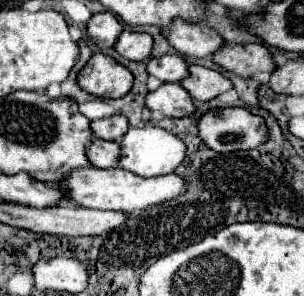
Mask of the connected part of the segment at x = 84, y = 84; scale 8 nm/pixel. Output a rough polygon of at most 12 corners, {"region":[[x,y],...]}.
{"region":[[102,52],[78,74],[98,98],[130,92],[132,72]]}

